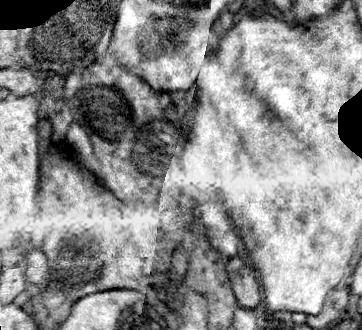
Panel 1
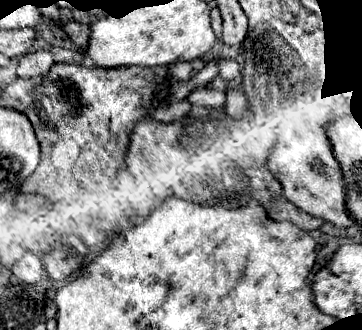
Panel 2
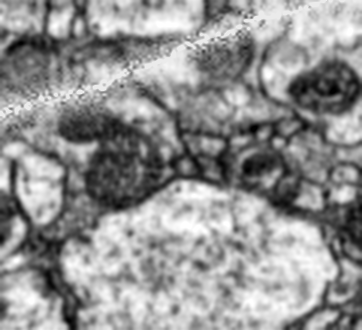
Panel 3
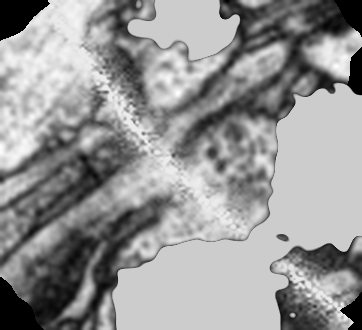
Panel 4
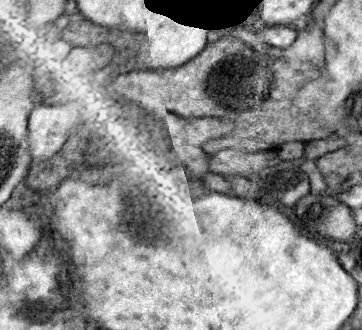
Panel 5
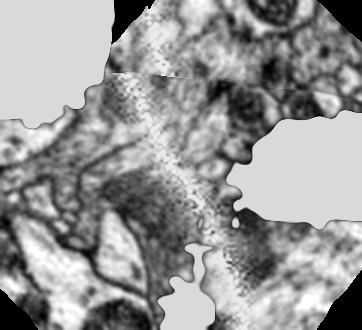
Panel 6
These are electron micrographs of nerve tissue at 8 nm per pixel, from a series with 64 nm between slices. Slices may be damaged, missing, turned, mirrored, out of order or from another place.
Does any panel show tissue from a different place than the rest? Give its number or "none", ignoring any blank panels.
4

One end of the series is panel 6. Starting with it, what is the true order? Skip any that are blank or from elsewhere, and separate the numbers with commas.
6, 5, 3, 2, 1

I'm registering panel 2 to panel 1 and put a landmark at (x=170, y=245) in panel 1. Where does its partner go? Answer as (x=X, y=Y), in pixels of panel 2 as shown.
(x=46, y=191)

